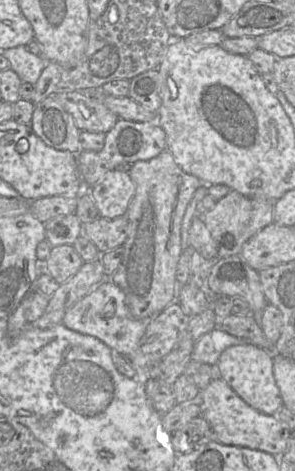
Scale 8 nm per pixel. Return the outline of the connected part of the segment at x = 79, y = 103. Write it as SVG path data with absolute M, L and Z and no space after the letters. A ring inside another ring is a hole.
M80 91L62 92L55 96L65 111L71 114L80 131L106 134L119 120L100 100L87 97Z

